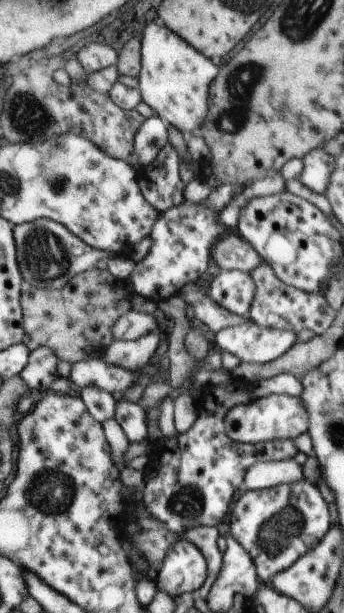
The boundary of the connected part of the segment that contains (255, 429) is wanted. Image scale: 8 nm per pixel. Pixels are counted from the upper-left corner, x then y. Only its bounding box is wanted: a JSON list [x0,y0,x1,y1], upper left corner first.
[225,394,309,444]

